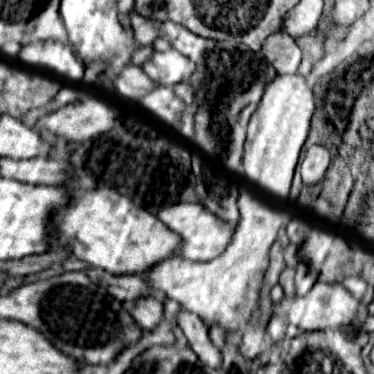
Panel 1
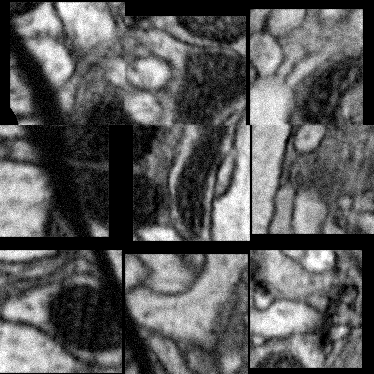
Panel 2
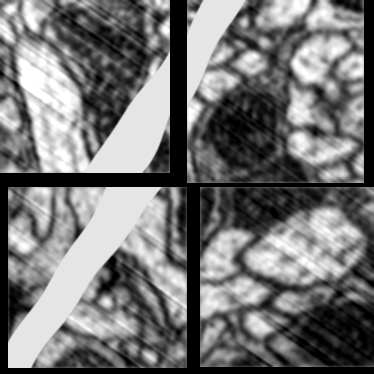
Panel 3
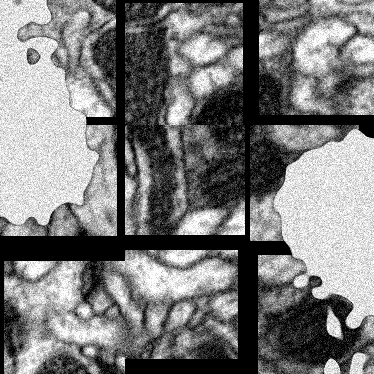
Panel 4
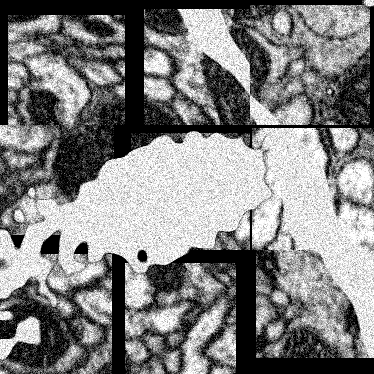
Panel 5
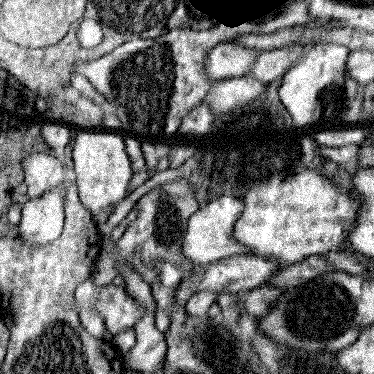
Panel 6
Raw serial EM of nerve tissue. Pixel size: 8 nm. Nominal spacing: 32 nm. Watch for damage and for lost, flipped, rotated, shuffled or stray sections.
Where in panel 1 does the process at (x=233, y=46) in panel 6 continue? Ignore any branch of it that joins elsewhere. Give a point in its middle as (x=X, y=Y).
(x=168, y=69)

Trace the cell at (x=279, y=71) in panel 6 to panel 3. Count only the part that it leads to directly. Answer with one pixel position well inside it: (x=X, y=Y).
(x=250, y=63)

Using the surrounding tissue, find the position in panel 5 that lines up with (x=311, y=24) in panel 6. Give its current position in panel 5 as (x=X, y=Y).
(x=57, y=37)

